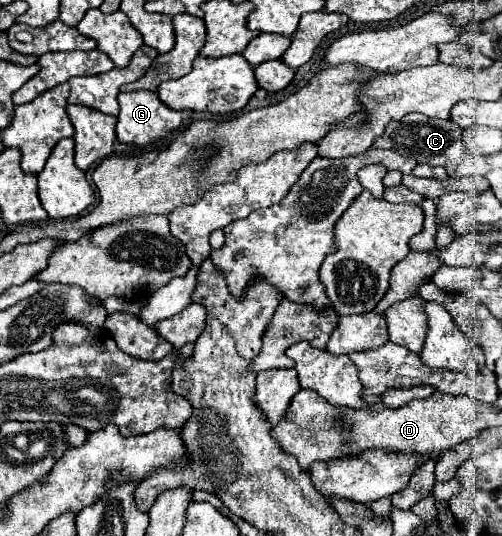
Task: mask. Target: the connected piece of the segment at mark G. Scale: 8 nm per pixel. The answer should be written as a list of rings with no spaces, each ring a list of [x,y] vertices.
[[[131,91],[131,93],[119,93],[119,121],[117,121],[117,139],[121,143],[135,143],[139,147],[153,147],[167,139],[171,133],[175,133],[193,113],[191,111],[173,111],[167,109],[157,93],[153,91]]]

